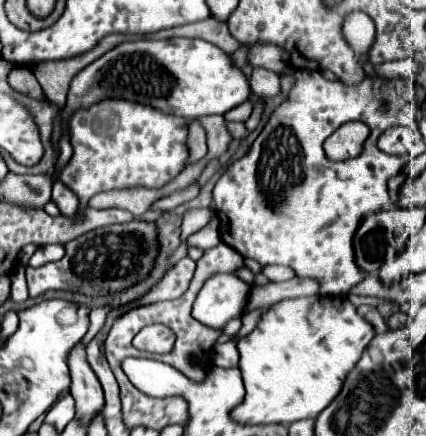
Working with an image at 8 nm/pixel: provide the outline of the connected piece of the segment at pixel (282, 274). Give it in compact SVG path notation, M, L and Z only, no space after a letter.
M261 266L261 274L269 282L285 282L285 280L291 280L295 276L295 272L291 268L285 268L285 266Z

